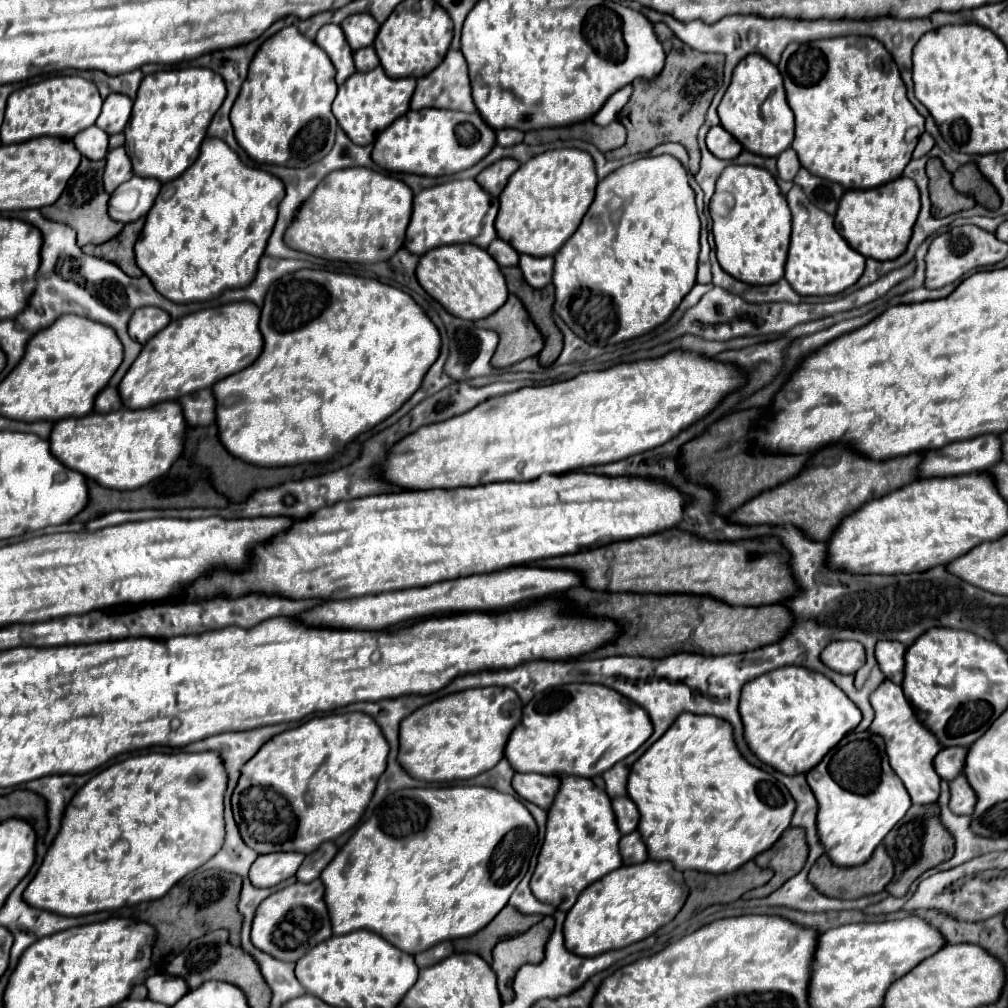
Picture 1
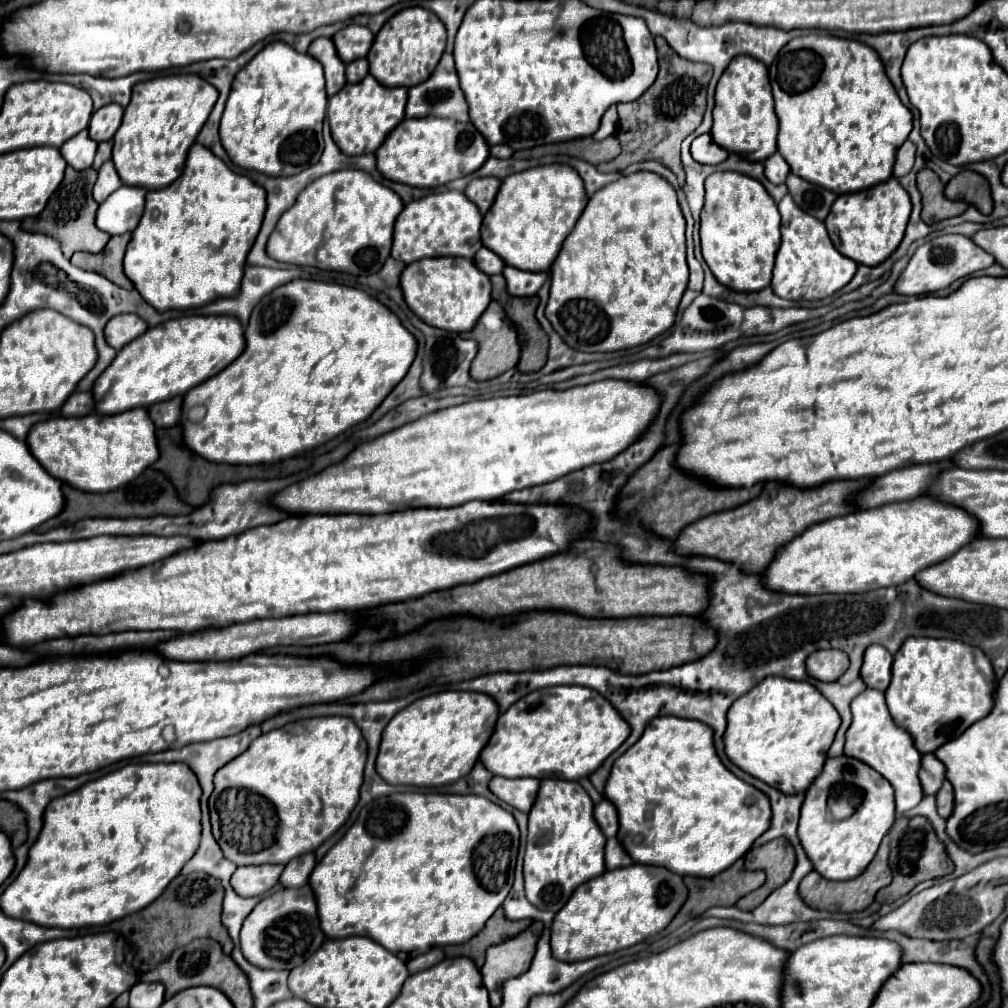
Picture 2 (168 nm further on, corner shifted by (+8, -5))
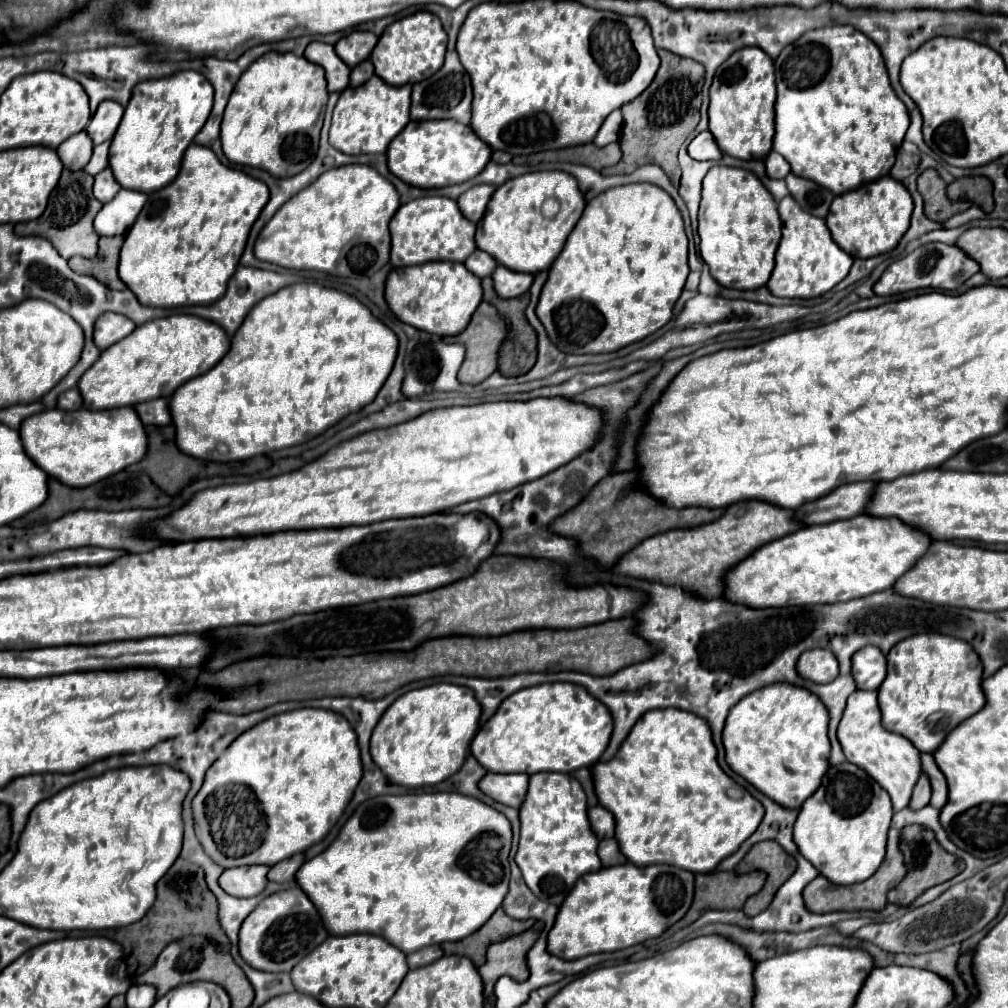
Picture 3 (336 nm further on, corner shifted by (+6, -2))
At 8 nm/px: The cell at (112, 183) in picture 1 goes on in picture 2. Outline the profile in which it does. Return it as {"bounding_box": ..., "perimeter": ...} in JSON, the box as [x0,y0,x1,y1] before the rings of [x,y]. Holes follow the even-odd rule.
{"bounding_box":[94,161,122,203],"perimeter":[[[106,161],[100,171],[98,171],[98,179],[94,183],[94,199],[98,203],[102,203],[110,193],[114,193],[118,187],[122,187],[122,181],[114,169],[112,161]]]}

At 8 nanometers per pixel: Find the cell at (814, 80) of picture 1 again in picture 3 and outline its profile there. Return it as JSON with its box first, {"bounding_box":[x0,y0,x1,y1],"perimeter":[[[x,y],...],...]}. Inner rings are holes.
{"bounding_box":[774,26,910,194],"perimeter":[[[852,26],[810,30],[788,44],[774,60],[774,66],[778,86],[774,150],[788,160],[794,174],[812,178],[814,182],[820,182],[820,186],[828,186],[834,194],[856,190],[862,184],[890,174],[896,150],[910,126],[910,116],[900,98],[896,98],[884,58],[870,38]]]}

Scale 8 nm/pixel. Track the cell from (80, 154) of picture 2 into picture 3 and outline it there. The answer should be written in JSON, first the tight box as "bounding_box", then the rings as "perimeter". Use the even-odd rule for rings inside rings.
{"bounding_box":[58,132,92,170],"perimeter":[[[80,132],[74,134],[72,138],[68,138],[68,142],[62,142],[62,146],[58,146],[58,156],[62,160],[62,164],[70,170],[82,170],[90,158],[92,158],[92,140],[88,136],[88,132]]]}

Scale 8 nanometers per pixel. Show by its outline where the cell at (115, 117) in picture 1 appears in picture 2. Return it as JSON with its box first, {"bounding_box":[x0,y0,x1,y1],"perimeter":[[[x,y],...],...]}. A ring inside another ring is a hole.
{"bounding_box":[88,103,124,143],"perimeter":[[[116,103],[104,105],[98,111],[94,111],[94,115],[90,119],[90,127],[88,127],[90,137],[98,143],[110,141],[122,123],[122,113],[124,113],[124,109]]]}

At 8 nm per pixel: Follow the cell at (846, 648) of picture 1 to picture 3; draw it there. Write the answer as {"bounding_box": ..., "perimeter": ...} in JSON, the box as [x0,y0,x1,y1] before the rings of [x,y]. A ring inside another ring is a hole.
{"bounding_box":[796,648,838,684],"perimeter":[[[824,648],[806,650],[800,656],[796,668],[802,678],[820,684],[832,682],[838,676],[838,660],[832,650],[824,650]]]}

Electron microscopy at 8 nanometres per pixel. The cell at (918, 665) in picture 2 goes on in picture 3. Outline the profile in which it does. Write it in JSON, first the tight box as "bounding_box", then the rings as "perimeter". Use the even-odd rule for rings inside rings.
{"bounding_box":[878,634,986,752],"perimeter":[[[916,634],[904,638],[888,652],[888,676],[878,688],[878,702],[882,710],[882,724],[888,726],[890,732],[908,738],[920,752],[934,752],[958,724],[980,712],[986,704],[980,656],[968,642],[944,634]]]}

